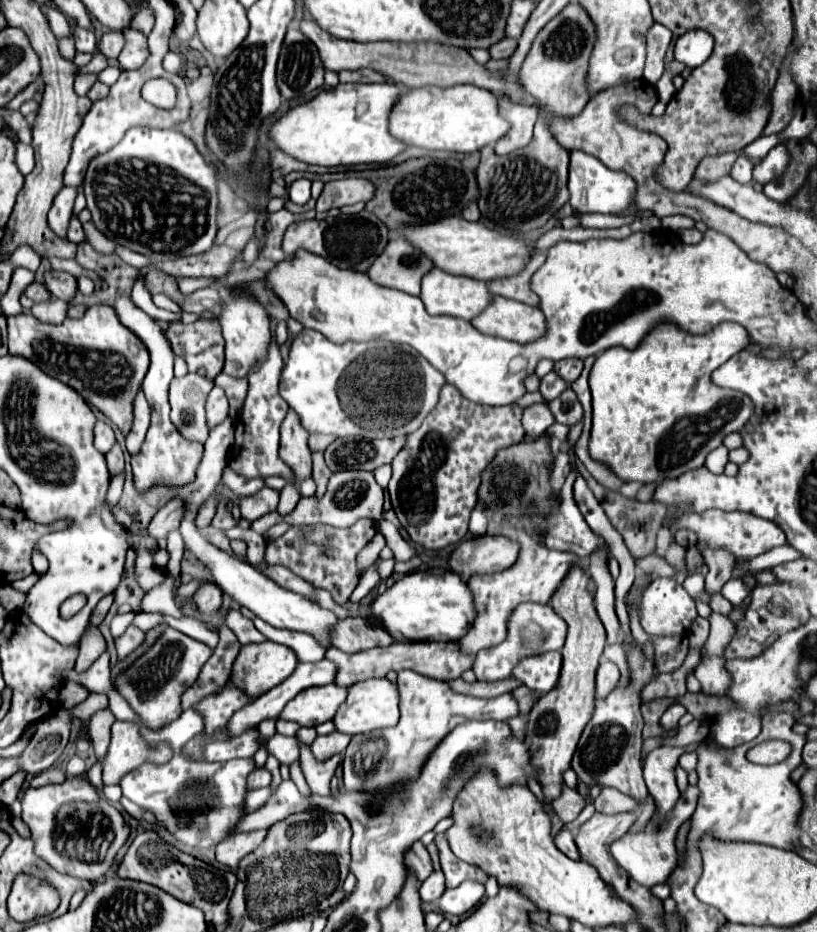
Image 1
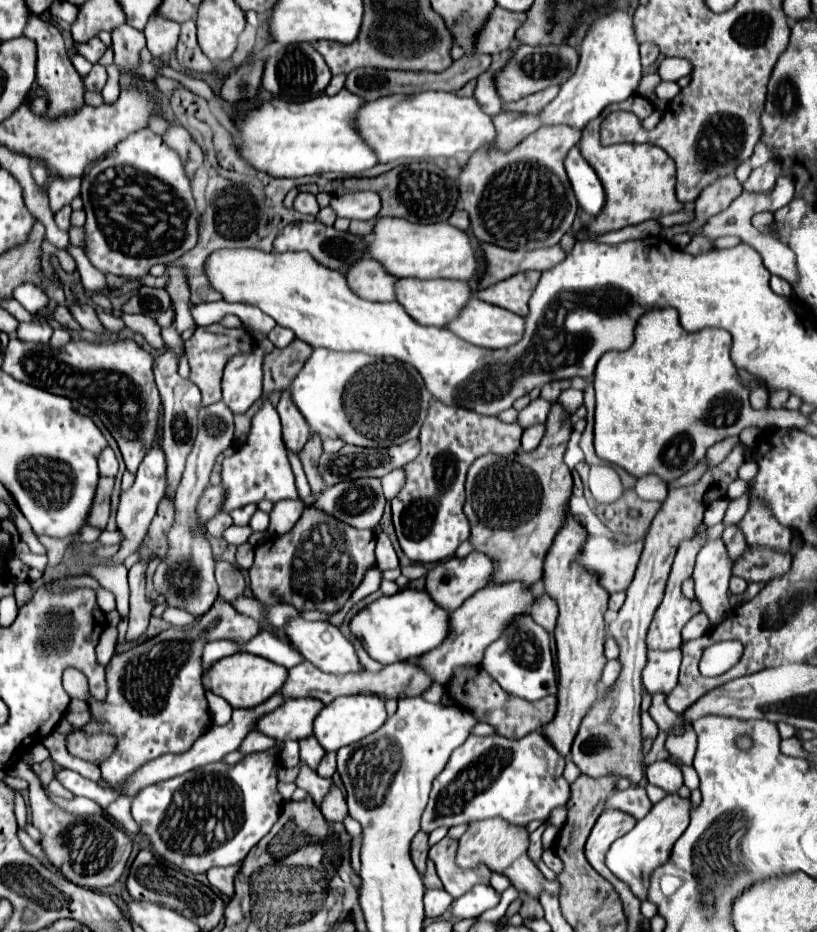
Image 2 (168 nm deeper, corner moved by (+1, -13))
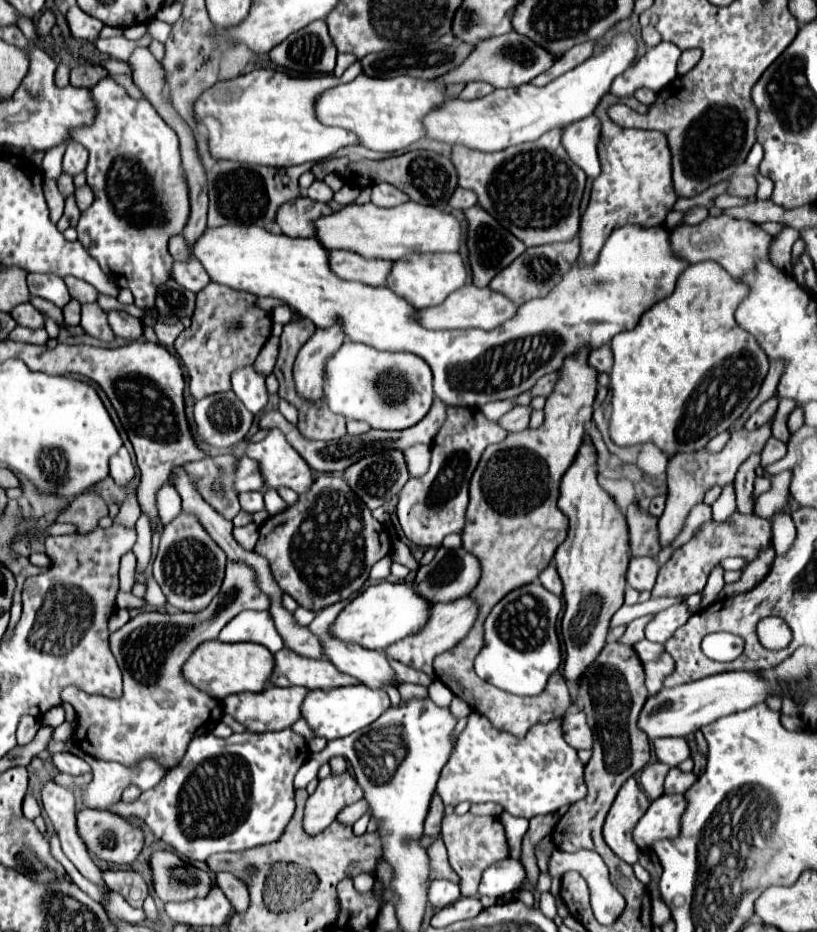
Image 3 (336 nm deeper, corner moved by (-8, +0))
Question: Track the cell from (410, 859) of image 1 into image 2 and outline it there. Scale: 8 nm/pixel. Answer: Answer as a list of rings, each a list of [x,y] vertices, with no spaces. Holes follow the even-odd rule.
[[[418,832],[418,836],[412,840],[410,856],[412,856],[416,870],[424,876],[424,868],[426,868],[426,860],[428,860],[428,834]]]

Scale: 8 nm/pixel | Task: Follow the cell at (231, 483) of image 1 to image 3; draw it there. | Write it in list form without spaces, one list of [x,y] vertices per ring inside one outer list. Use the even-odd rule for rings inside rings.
[[[263,491],[241,493],[239,495],[239,501],[241,501],[241,509],[247,511],[247,513],[257,513],[257,511],[261,511],[265,507],[263,505]]]

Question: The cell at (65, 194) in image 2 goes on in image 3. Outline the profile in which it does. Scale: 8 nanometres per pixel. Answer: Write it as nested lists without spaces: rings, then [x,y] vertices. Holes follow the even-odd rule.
[[[69,143],[63,157],[63,171],[69,175],[77,175],[85,171],[87,165],[87,149],[81,143]]]

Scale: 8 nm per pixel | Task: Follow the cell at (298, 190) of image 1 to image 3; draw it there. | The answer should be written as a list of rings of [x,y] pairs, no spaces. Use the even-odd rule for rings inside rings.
[[[313,181],[313,185],[309,187],[309,197],[313,201],[321,201],[321,203],[329,203],[333,199],[333,191],[327,183],[323,181]]]

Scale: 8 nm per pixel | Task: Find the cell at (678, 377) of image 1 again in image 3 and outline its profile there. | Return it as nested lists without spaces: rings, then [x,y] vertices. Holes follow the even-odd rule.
[[[695,263],[679,275],[677,287],[667,299],[645,311],[633,331],[613,337],[615,365],[609,375],[613,393],[609,433],[617,445],[627,447],[651,441],[669,457],[681,451],[699,451],[743,415],[759,393],[769,369],[765,351],[761,351],[759,343],[745,329],[737,327],[733,317],[747,293],[749,287],[731,277],[719,263]]]

